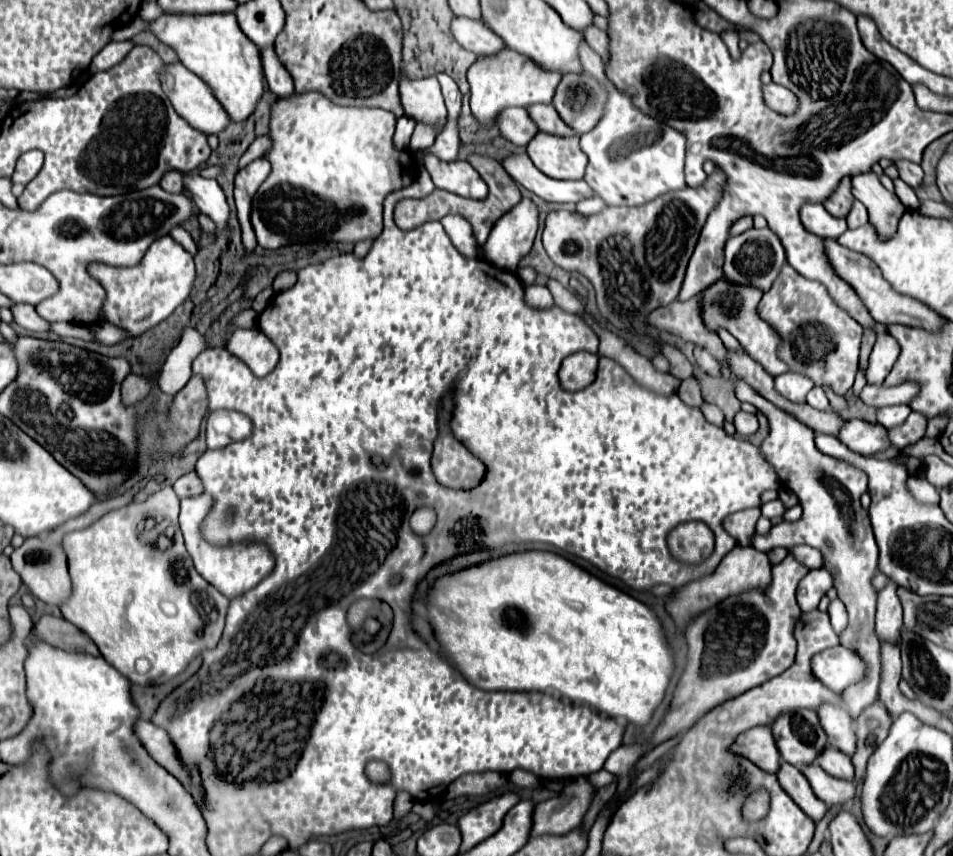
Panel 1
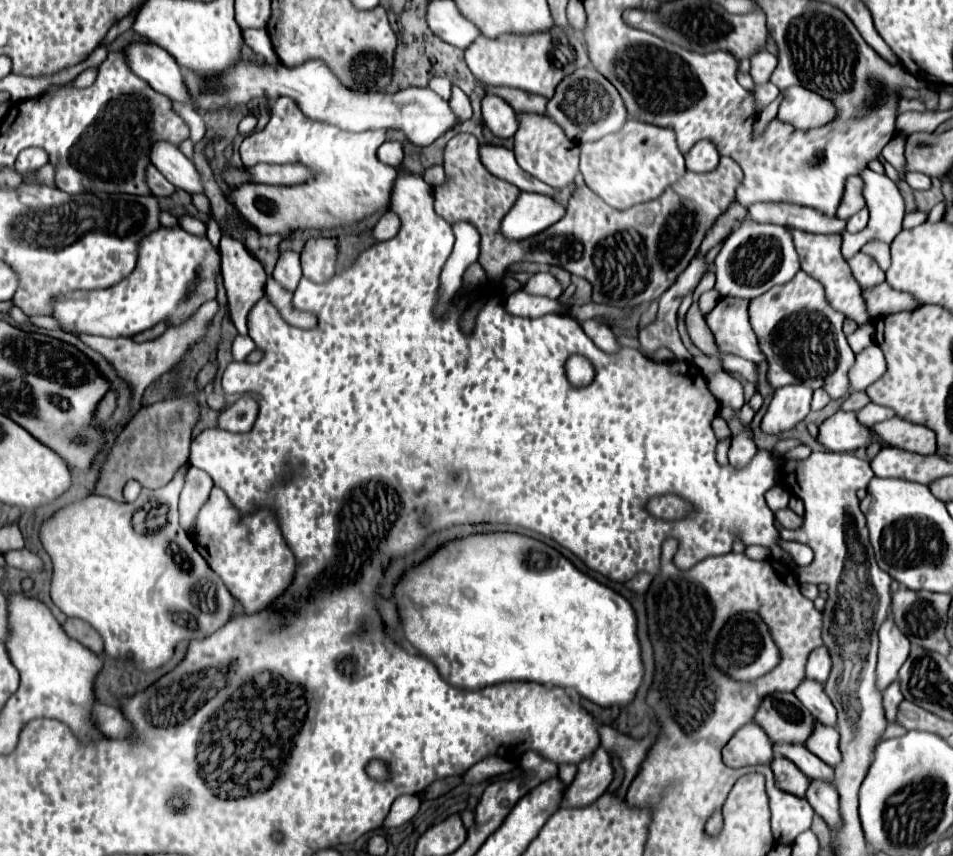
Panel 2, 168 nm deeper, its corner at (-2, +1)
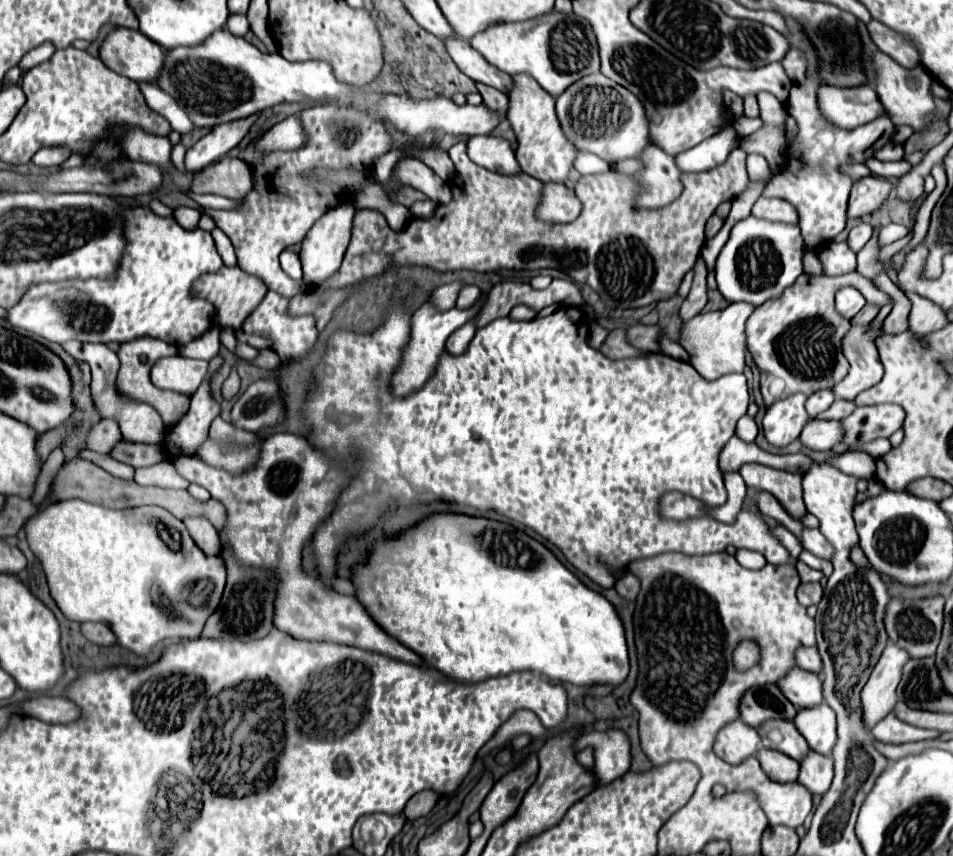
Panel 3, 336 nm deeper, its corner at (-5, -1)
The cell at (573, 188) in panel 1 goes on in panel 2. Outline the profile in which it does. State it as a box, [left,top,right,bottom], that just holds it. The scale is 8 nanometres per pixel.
[479,144,561,196]

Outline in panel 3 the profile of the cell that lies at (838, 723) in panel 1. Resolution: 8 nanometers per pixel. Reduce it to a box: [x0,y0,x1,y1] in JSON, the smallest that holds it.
[778,668,822,708]

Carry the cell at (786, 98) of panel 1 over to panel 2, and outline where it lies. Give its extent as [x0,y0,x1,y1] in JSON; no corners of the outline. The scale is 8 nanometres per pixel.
[777,86,835,130]

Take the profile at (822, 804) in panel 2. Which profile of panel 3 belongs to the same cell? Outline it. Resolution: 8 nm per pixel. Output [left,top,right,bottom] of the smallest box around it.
[798,752,832,796]

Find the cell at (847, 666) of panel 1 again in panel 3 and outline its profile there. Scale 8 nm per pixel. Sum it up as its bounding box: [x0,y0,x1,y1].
[798,648,822,674]

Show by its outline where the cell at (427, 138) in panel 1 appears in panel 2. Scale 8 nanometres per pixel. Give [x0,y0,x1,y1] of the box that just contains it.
[183,58,459,146]

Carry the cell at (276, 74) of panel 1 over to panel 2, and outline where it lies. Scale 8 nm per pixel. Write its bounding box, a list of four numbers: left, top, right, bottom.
[241,30,277,64]

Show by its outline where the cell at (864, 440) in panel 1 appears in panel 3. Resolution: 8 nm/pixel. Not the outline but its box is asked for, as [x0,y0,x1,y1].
[800,420,844,450]

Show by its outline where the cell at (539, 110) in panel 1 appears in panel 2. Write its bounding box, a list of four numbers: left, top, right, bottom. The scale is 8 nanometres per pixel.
[485,86,547,114]

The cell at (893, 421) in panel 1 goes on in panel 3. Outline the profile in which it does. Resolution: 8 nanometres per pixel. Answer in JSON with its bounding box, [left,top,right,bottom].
[842,404,904,442]

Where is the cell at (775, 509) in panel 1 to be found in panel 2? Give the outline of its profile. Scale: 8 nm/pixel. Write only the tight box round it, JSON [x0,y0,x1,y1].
[775,508,803,530]

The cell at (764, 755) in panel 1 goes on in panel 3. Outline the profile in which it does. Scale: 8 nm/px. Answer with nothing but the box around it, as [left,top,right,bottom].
[714,720,760,764]

